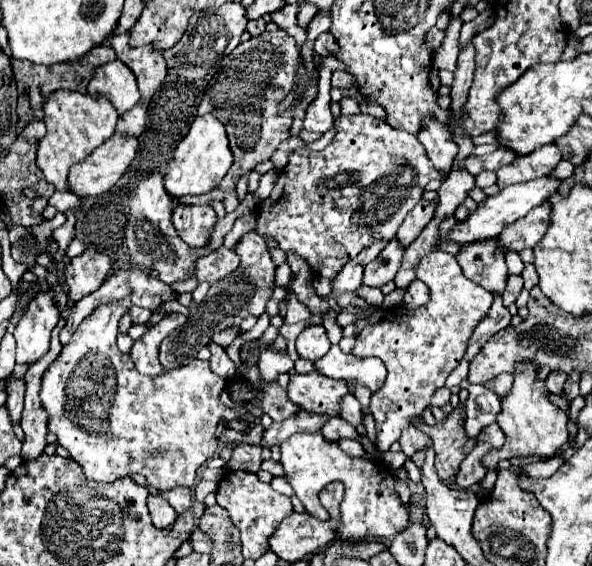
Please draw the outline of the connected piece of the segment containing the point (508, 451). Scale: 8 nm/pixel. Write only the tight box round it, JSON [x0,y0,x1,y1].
[483,361,569,469]

